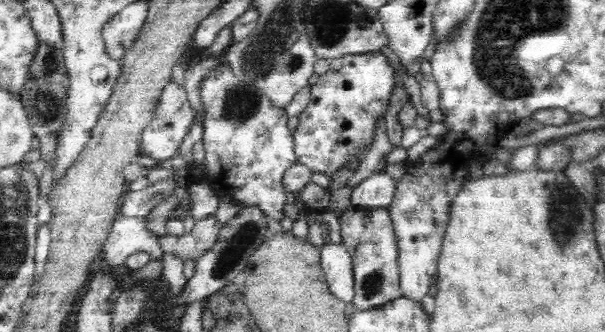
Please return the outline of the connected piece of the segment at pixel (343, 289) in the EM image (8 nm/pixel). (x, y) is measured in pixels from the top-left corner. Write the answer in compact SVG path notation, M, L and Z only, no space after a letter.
M332 244L325 246L321 252L322 269L331 292L341 302L351 304L355 296L351 253L345 247Z

